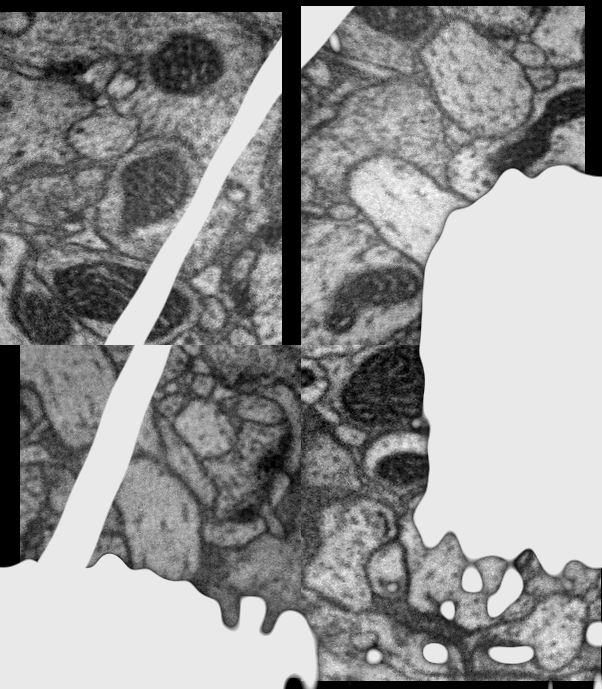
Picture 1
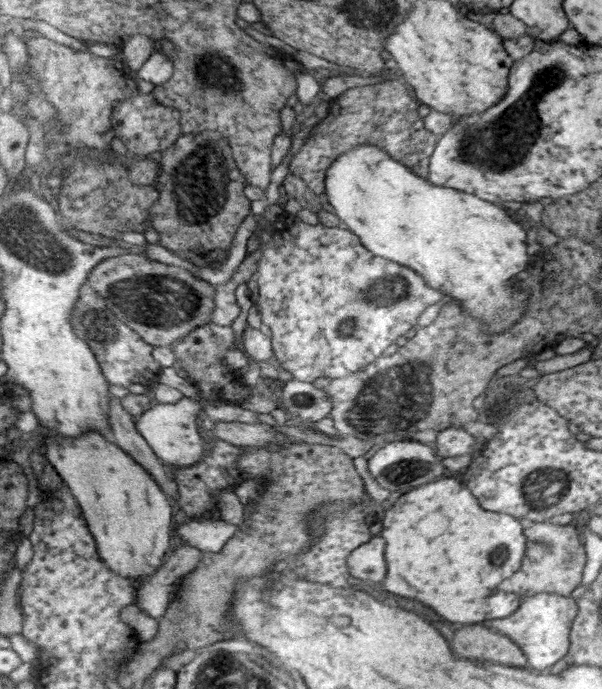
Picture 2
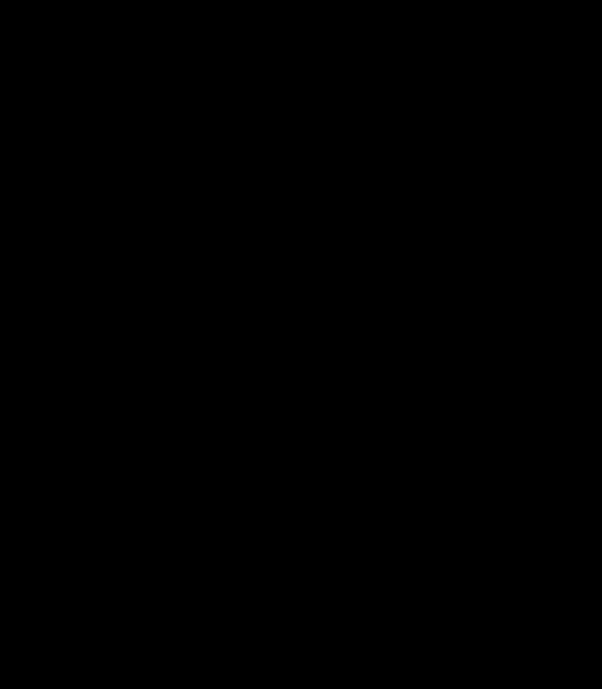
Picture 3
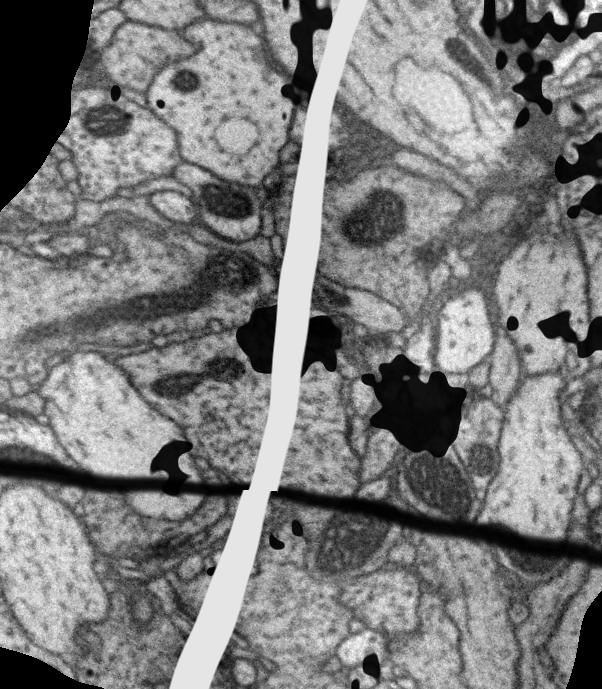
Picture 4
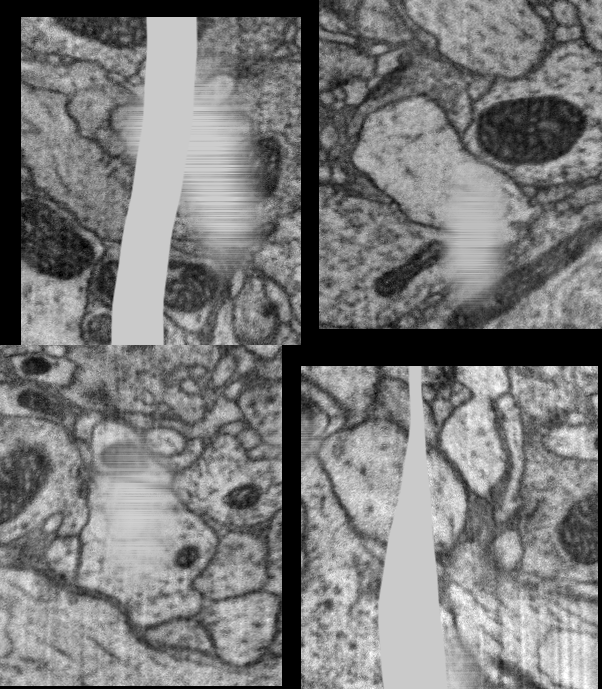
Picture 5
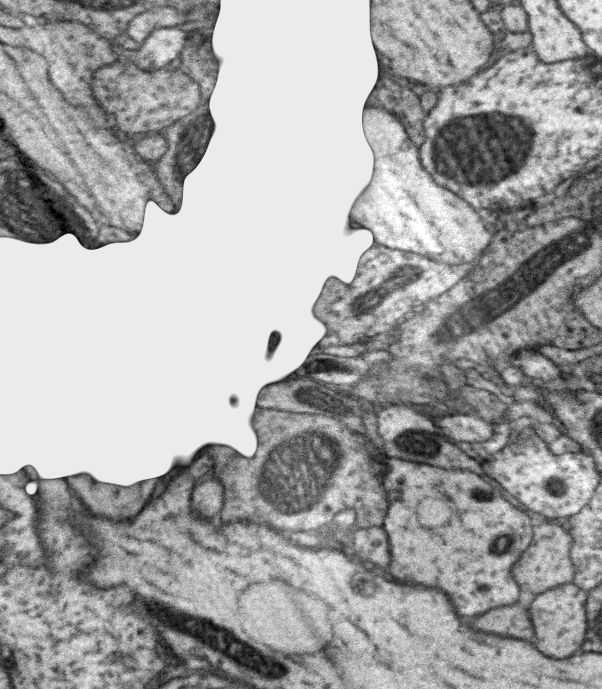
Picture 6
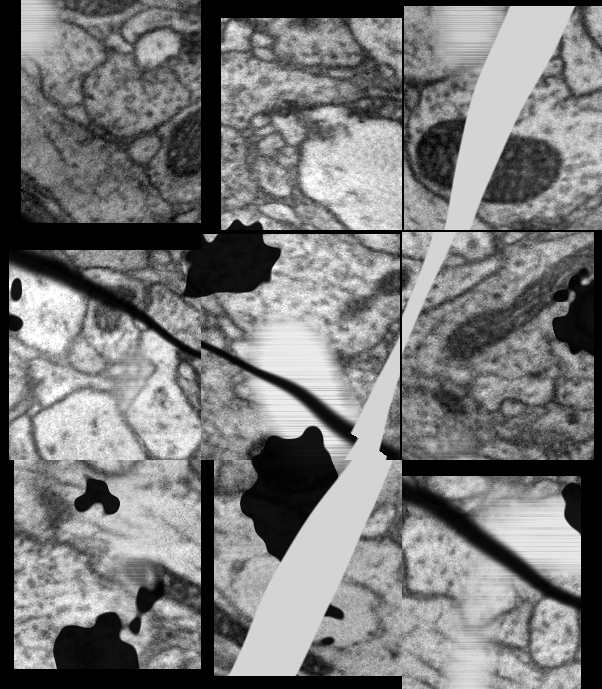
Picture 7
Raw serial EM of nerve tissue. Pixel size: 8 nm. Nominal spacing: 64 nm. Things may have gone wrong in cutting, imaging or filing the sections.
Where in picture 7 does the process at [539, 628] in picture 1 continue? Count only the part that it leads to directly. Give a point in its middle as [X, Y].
[553, 634]

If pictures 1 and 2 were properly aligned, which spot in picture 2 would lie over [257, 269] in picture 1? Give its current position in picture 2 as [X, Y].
[268, 264]

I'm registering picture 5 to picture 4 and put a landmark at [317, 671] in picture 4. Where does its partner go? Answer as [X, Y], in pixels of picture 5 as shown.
[245, 64]

